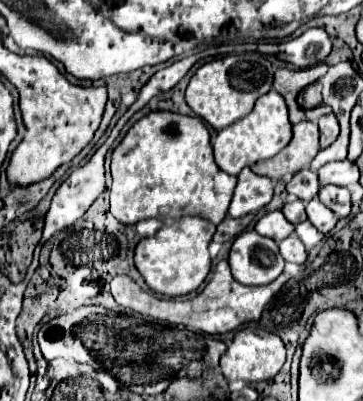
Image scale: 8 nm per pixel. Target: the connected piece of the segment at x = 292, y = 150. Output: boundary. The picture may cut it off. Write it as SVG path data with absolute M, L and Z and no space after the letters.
M302 121L294 125L292 141L276 157L252 165L252 171L270 177L272 181L278 181L288 173L294 175L300 169L308 167L318 151L318 125L312 121Z

